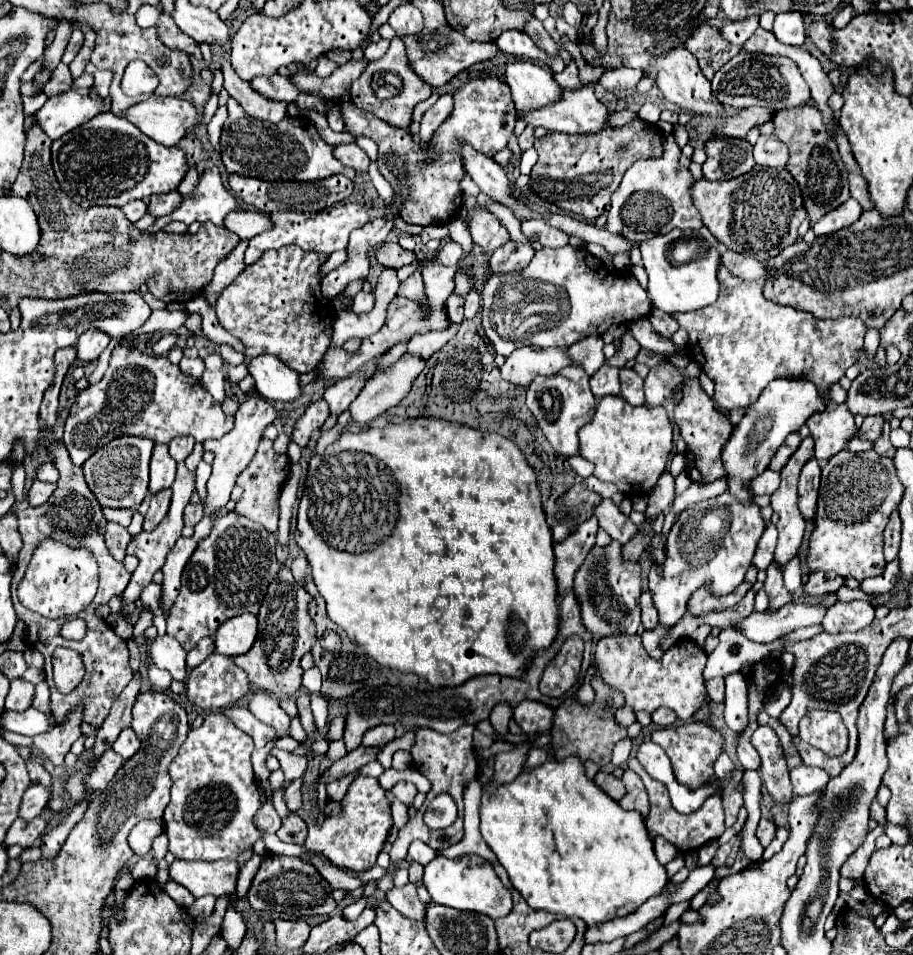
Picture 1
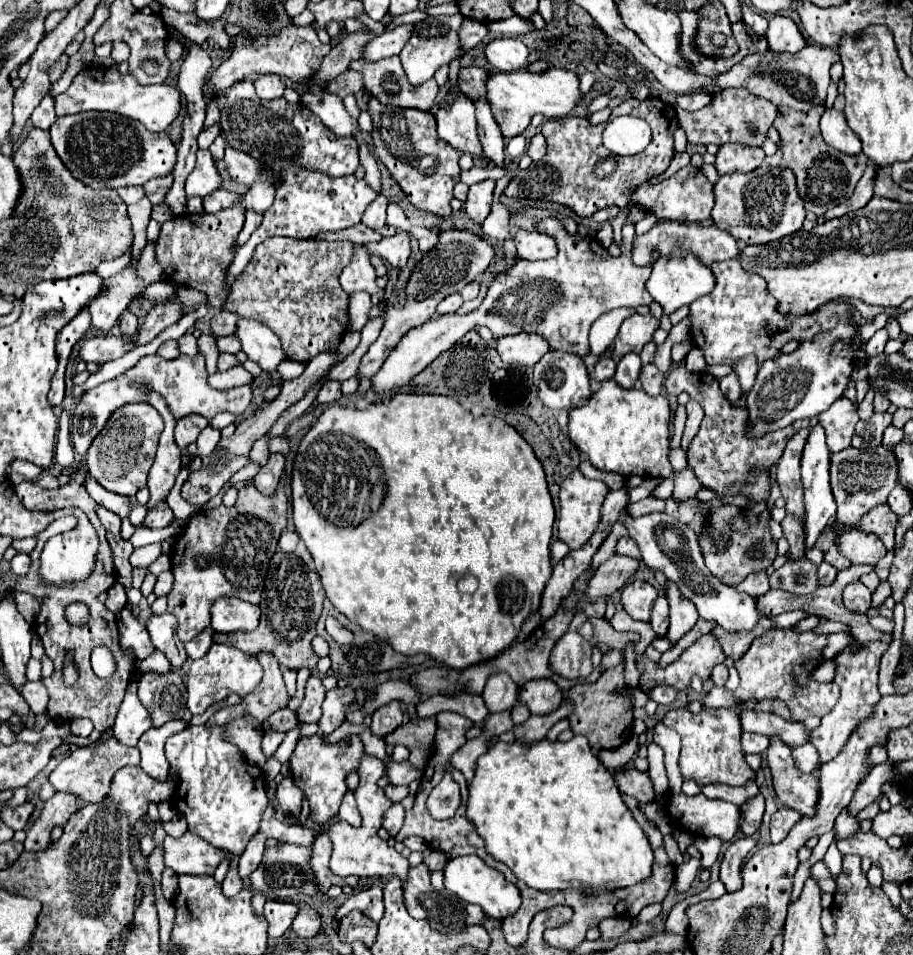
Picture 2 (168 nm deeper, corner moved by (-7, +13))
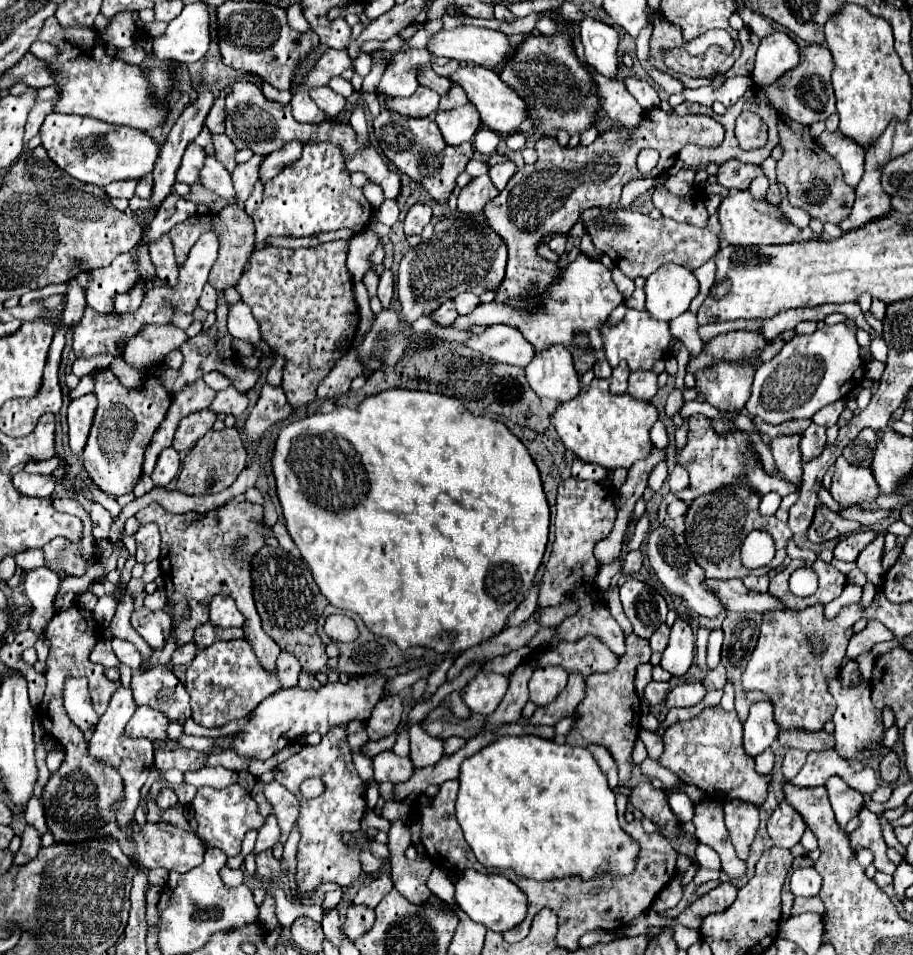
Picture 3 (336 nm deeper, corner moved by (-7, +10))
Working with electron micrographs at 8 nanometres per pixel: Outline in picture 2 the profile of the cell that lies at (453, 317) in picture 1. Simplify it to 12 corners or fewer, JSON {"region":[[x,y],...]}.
{"region":[[459,293],[447,295],[437,305],[441,315],[455,313],[463,303]]}

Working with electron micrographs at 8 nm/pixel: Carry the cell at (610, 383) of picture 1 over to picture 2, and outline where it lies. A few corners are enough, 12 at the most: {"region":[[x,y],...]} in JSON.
{"region":[[599,359],[593,367],[597,381],[607,381],[615,375],[613,359]]}

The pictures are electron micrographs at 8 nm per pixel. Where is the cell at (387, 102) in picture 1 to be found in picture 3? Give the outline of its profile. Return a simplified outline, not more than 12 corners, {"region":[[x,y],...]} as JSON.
{"region":[[419,86],[409,98],[389,100],[387,108],[407,118],[437,110],[439,94]]}

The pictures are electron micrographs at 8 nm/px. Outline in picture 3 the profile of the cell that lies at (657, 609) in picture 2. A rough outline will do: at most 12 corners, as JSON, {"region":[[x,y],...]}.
{"region":[[663,624],[651,638],[651,650],[663,652],[669,642],[669,626]]}

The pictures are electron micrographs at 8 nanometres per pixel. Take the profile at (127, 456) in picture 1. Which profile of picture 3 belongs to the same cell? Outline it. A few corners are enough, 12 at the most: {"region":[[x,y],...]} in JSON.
{"region":[[93,370],[83,468],[109,496],[133,492],[171,406],[159,376],[125,388]]}

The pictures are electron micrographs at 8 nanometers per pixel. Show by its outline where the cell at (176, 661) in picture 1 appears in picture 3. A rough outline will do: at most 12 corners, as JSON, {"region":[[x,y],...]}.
{"region":[[133,610],[131,624],[153,648],[163,648],[171,620],[163,610]]}

